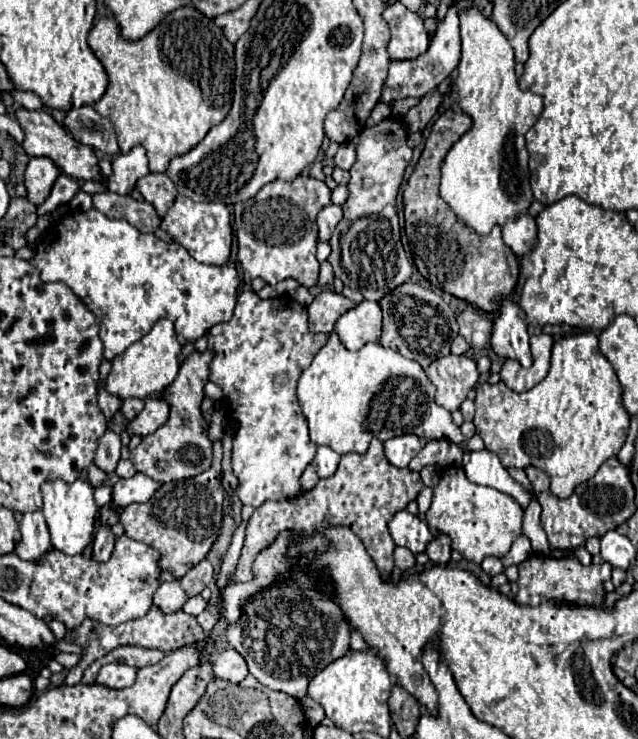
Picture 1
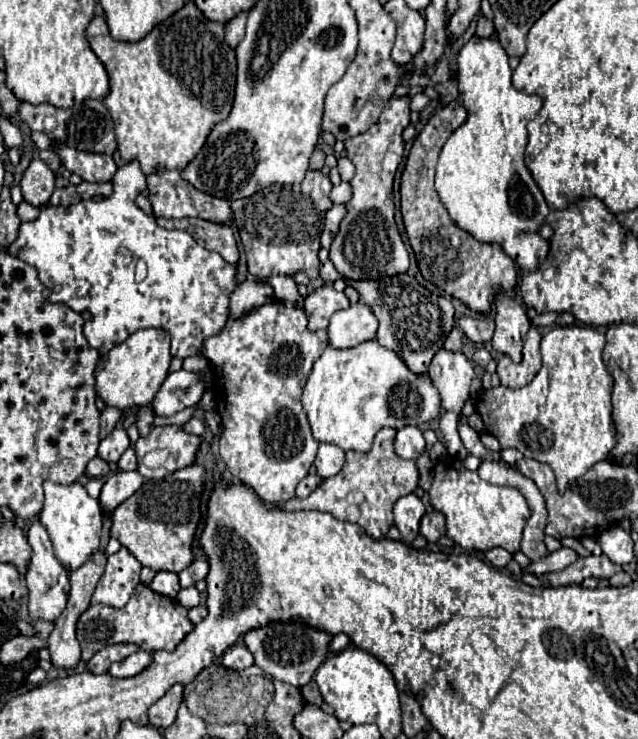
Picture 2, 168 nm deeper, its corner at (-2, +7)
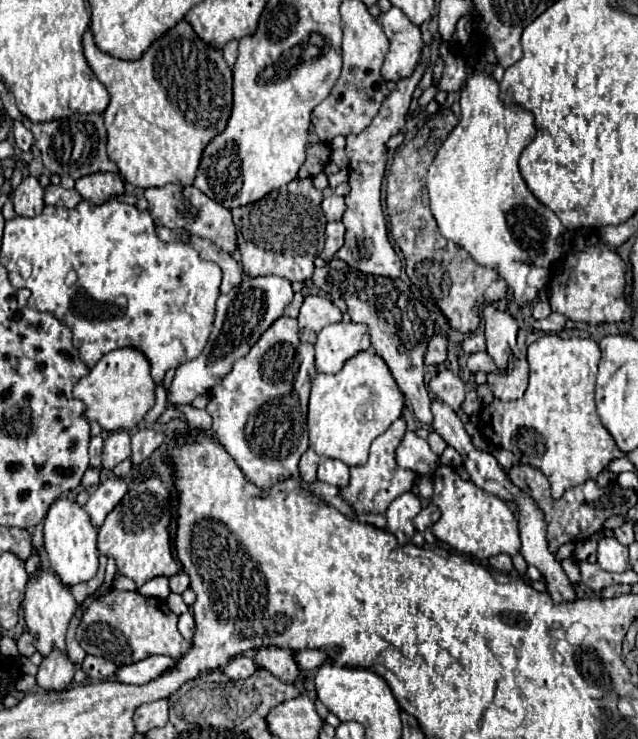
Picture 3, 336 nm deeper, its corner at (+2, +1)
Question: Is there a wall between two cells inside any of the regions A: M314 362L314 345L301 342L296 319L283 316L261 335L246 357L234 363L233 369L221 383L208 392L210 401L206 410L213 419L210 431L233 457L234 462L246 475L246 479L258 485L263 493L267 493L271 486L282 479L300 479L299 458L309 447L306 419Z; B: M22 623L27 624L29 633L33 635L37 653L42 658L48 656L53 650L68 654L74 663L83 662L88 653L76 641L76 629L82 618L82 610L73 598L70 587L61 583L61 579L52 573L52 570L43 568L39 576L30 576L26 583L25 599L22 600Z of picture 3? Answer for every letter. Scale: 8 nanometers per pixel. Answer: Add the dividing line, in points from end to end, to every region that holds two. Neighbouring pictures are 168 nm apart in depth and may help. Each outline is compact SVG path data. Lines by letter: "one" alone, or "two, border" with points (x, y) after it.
A: one
B: two, border (78, 608), (68, 622), (65, 634), (67, 653)

